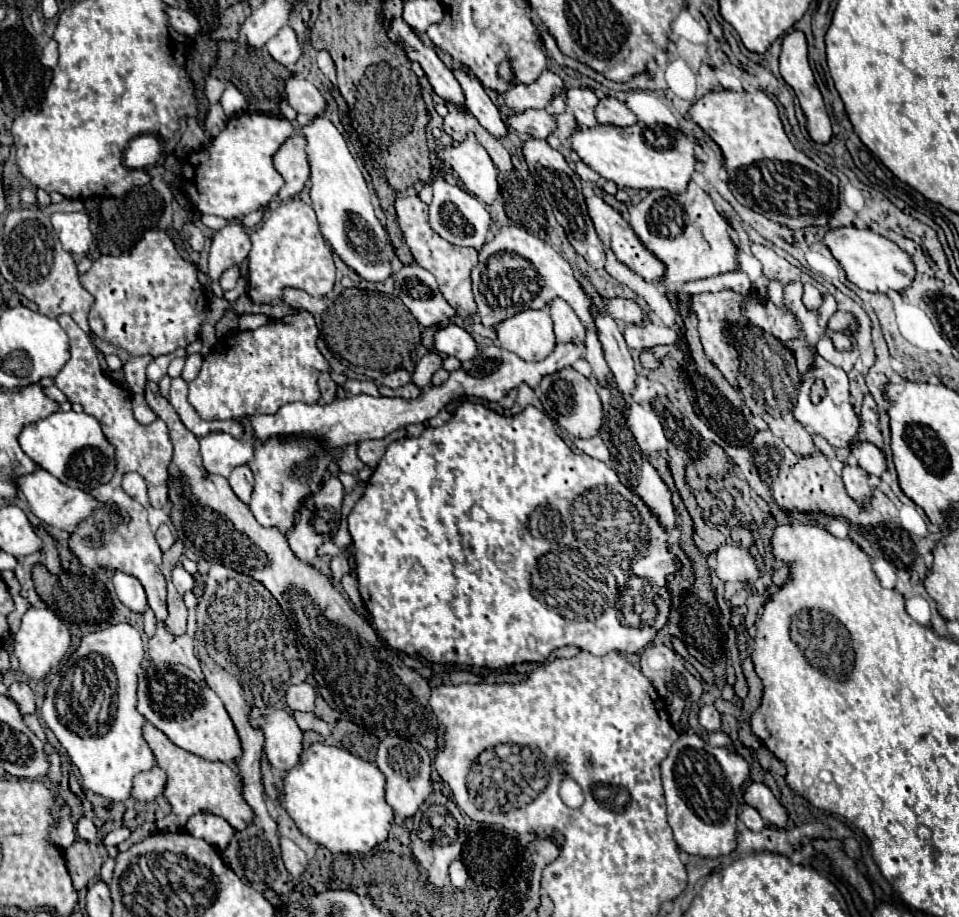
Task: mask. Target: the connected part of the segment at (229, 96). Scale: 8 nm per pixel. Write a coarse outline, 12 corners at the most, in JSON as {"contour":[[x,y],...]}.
{"contour":[[232,84],[220,104],[226,116],[246,110],[246,98]]}

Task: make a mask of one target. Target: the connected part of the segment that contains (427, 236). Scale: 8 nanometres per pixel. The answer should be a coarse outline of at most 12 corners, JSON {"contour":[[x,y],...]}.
{"contour":[[418,196],[396,198],[414,260],[432,272],[446,302],[476,312],[474,248],[440,238]]}

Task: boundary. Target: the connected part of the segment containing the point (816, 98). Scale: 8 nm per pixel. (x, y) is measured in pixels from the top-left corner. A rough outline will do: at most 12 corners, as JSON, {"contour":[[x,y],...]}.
{"contour":[[800,30],[784,36],[780,74],[796,92],[806,130],[818,144],[832,138],[830,118],[808,64]]}

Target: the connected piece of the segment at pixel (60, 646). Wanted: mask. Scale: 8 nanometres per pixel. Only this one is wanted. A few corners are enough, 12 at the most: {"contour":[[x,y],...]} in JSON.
{"contour":[[28,608],[14,634],[20,670],[58,668],[70,632],[52,610]]}

